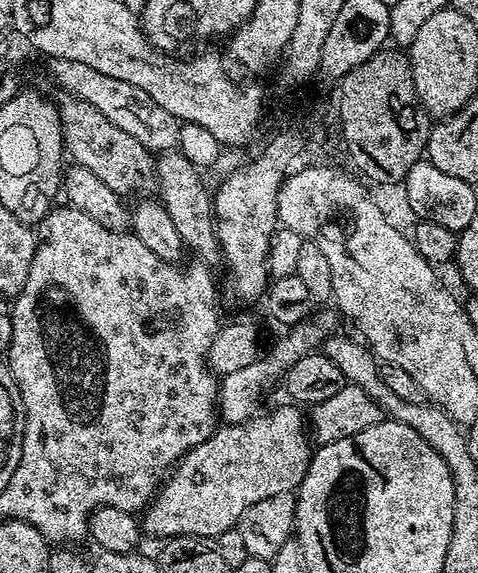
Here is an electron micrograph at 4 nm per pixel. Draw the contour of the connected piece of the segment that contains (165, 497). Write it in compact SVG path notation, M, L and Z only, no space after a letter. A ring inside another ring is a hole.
M285 403L271 413L263 412L238 424L223 424L204 443L192 447L169 470L159 490L140 517L140 528L147 538L204 537L213 539L235 528L238 520L260 499L280 495L280 491L297 490L310 466L312 441L304 413L297 404Z

